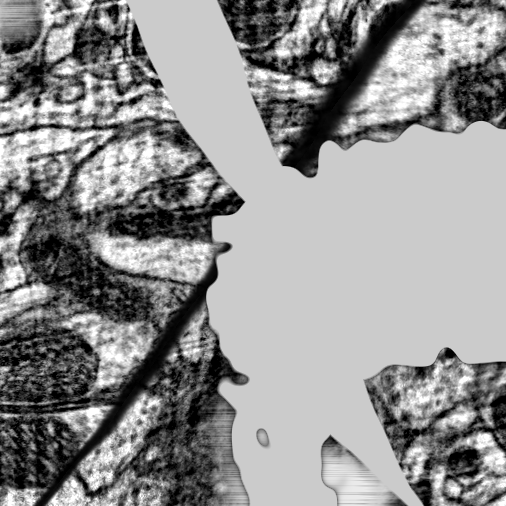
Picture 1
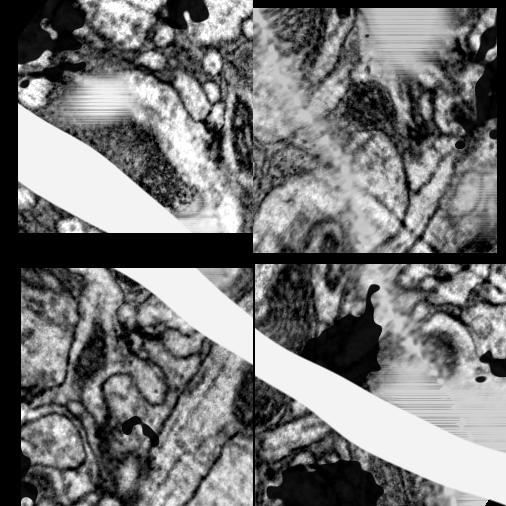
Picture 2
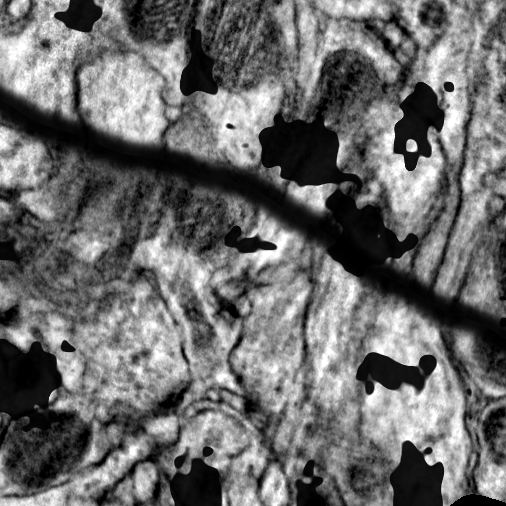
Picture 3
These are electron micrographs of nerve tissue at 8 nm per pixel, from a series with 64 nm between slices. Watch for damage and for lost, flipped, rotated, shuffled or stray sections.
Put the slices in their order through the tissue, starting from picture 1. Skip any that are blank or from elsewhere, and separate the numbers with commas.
1, 3, 2

